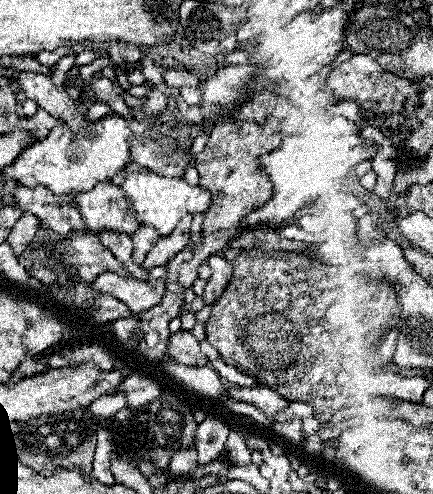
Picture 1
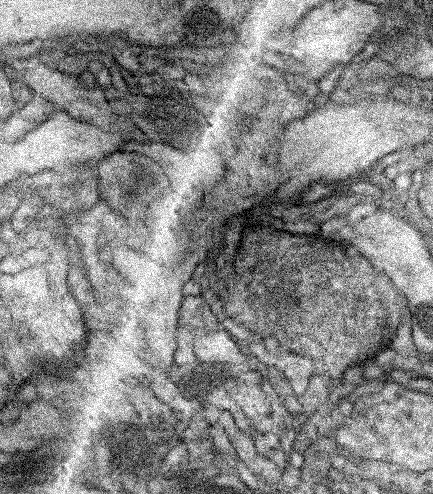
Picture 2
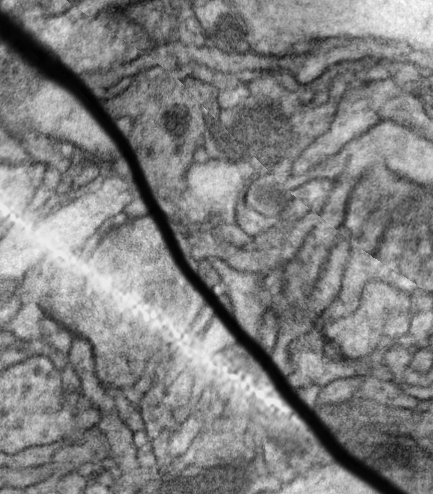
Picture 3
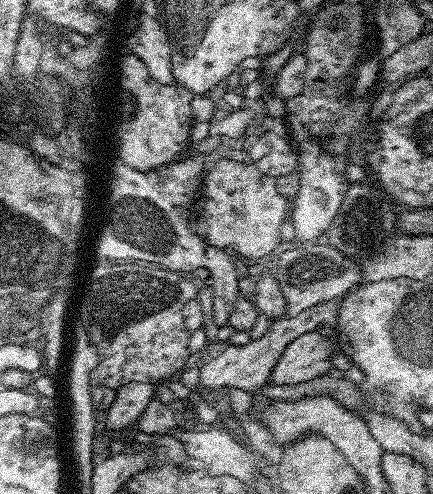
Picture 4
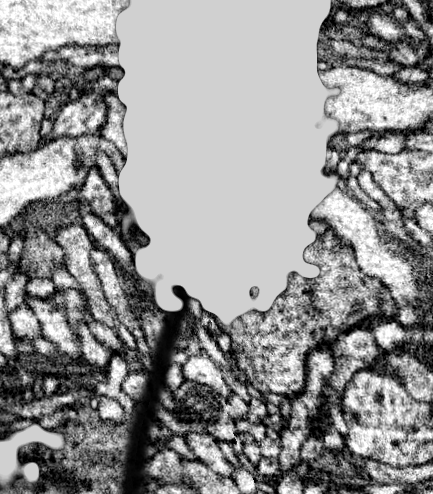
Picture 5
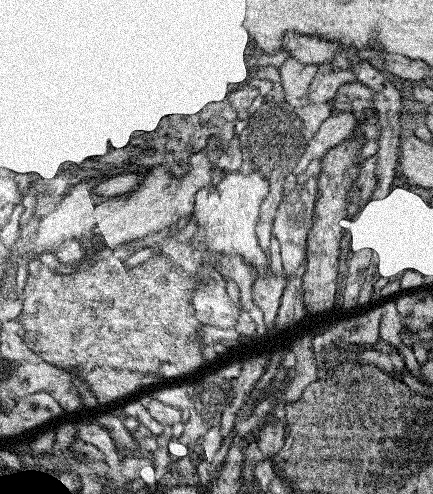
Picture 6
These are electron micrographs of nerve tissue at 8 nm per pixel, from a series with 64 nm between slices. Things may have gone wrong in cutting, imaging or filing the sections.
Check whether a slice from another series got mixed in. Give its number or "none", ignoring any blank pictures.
4

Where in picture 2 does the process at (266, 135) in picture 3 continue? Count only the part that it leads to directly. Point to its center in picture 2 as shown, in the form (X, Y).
(173, 121)

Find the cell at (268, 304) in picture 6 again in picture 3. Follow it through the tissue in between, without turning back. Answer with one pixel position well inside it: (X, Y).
(231, 233)

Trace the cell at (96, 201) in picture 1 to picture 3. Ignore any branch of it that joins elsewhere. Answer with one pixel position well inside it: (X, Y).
(267, 195)

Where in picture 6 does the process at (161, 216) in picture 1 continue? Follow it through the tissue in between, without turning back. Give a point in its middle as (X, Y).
(231, 212)

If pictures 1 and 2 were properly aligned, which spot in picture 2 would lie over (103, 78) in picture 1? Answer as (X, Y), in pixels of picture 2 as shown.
(102, 68)

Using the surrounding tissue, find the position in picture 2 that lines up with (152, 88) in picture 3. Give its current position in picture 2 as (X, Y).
(271, 91)

